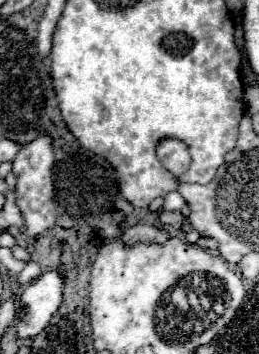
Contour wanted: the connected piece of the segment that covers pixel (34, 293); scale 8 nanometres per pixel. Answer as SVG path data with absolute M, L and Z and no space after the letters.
M50 269L34 279L22 297L22 303L28 307L26 315L18 319L18 335L34 337L50 323L52 315L58 311L64 295L64 277L62 273Z

